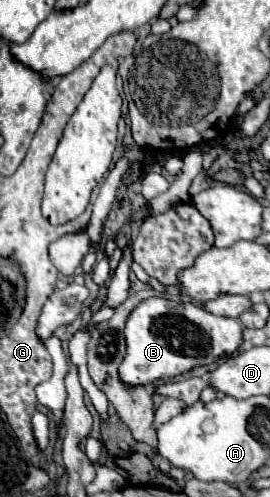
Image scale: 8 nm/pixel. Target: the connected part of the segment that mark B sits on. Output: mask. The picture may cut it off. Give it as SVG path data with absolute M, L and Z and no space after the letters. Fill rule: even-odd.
M161 297L141 301L125 325L127 355L121 363L121 381L145 385L157 379L177 377L199 365L211 365L231 355L243 341L243 327L237 319L217 317L193 303L173 303Z

